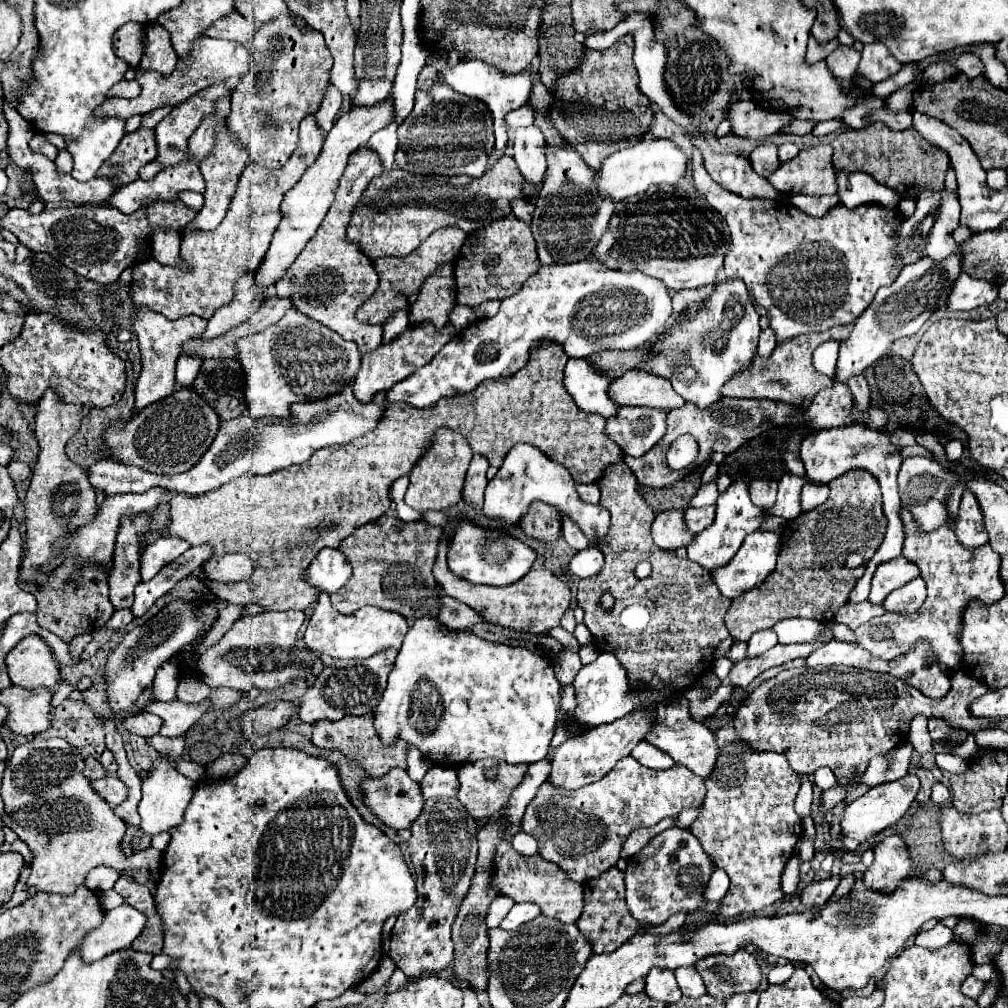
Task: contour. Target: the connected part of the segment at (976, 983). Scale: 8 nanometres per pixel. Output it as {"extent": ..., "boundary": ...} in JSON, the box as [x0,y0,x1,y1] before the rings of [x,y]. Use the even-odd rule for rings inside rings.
{"extent":[962,975,986,999],"boundary":[[[970,975],[970,977],[962,983],[962,993],[964,993],[966,997],[970,997],[970,999],[976,999],[976,997],[984,991],[984,987],[986,987],[984,981],[980,981],[980,979],[976,979],[974,975]]]}

